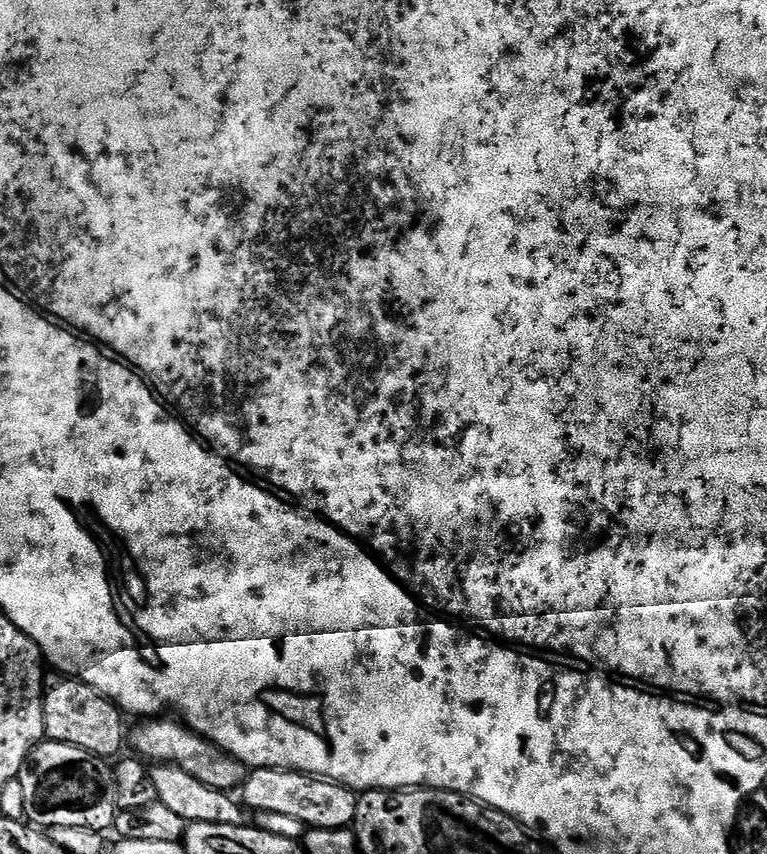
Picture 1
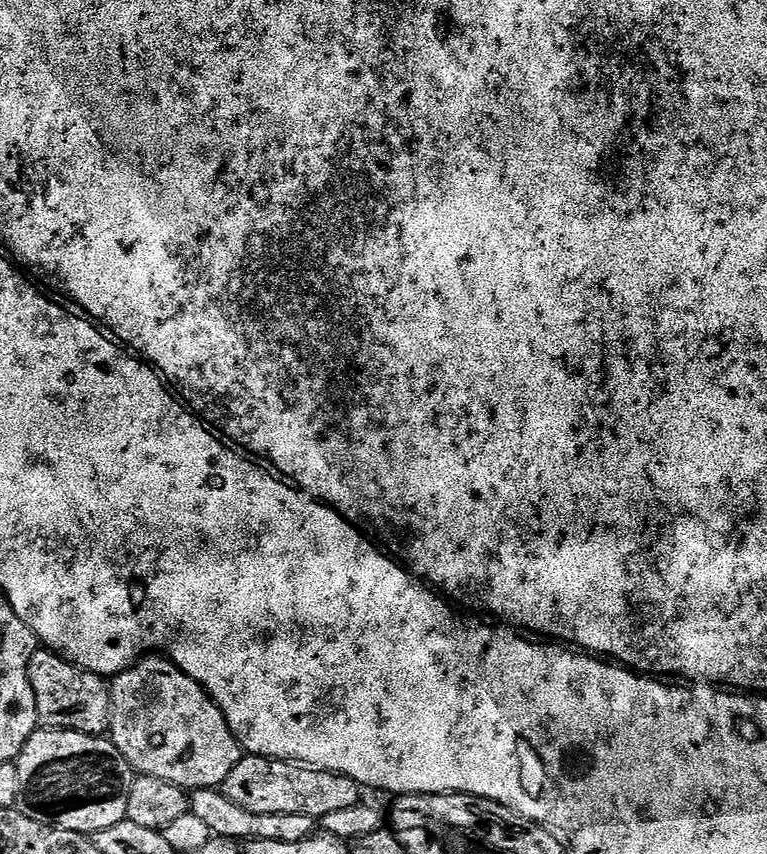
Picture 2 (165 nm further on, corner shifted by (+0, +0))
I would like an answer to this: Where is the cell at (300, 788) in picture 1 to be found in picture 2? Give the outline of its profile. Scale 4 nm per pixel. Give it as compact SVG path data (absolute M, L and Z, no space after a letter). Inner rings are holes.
M245 755L230 770L230 774L224 779L222 791L225 798L242 806L242 810L254 814L298 814L299 816L311 816L319 818L326 814L335 814L337 810L346 810L350 806L361 803L361 785L354 783L350 778L339 776L333 772L317 772L315 768L297 766L286 760L270 760L266 756Z

